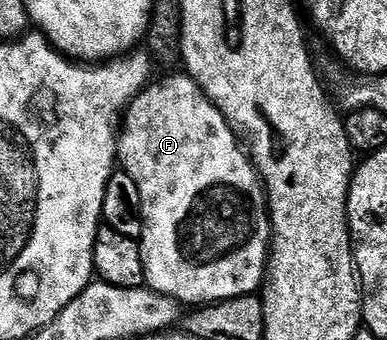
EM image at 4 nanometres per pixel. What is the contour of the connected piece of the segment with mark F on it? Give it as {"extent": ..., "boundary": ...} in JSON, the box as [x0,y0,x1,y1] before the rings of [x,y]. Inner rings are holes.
{"extent":[120,75,272,307],"boundary":[[[181,75],[182,77],[170,77],[163,85],[157,85],[157,83],[151,84],[149,87],[142,90],[142,93],[130,104],[130,108],[124,117],[124,128],[120,135],[120,165],[131,179],[133,179],[137,185],[140,195],[142,196],[142,208],[144,210],[144,232],[140,238],[140,244],[142,252],[146,259],[146,279],[149,288],[155,289],[158,293],[163,293],[169,297],[175,297],[183,304],[192,304],[192,307],[205,307],[211,303],[217,303],[220,301],[231,301],[233,297],[249,297],[259,292],[258,288],[263,288],[264,278],[268,273],[268,246],[272,241],[272,233],[268,228],[268,194],[264,188],[264,182],[259,176],[258,170],[254,168],[253,160],[248,156],[247,150],[244,148],[243,142],[240,140],[239,134],[236,132],[233,125],[230,124],[230,120],[227,119],[225,114],[221,112],[217,103],[206,94],[202,86],[198,84],[195,78],[189,75]]]}

